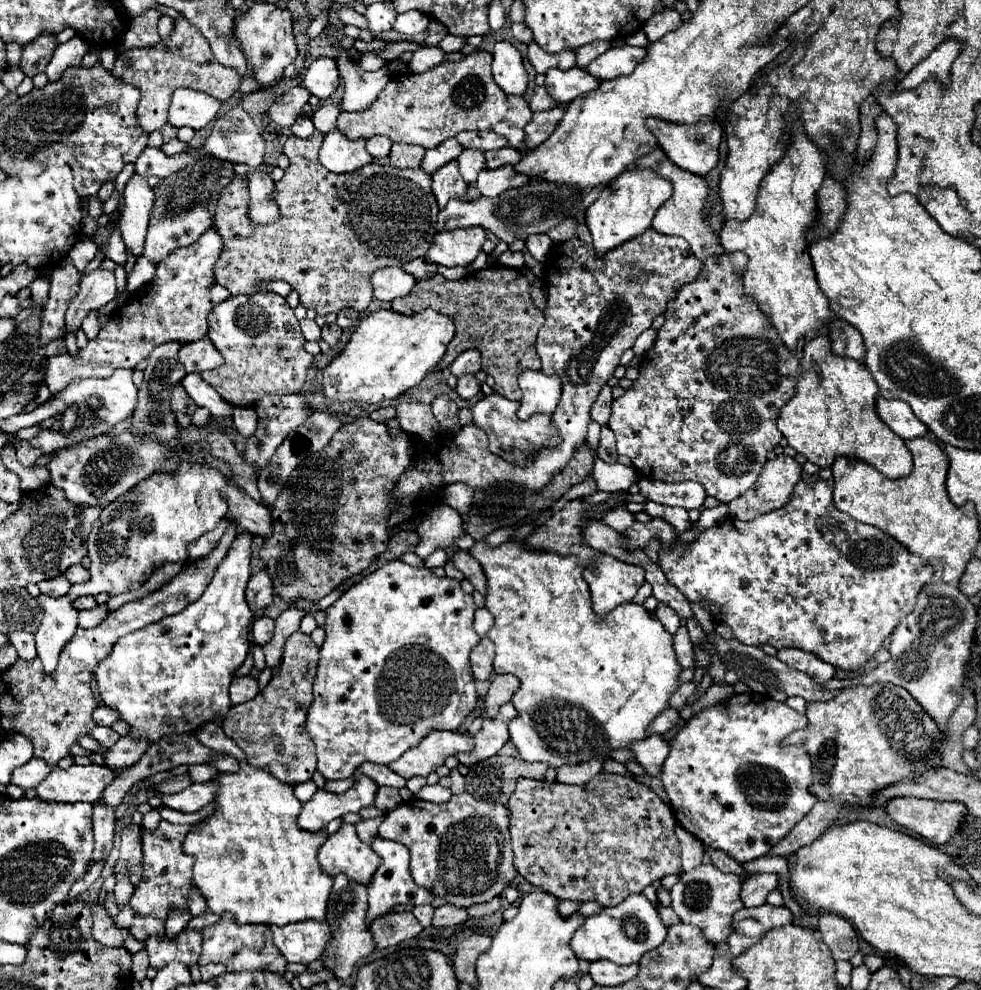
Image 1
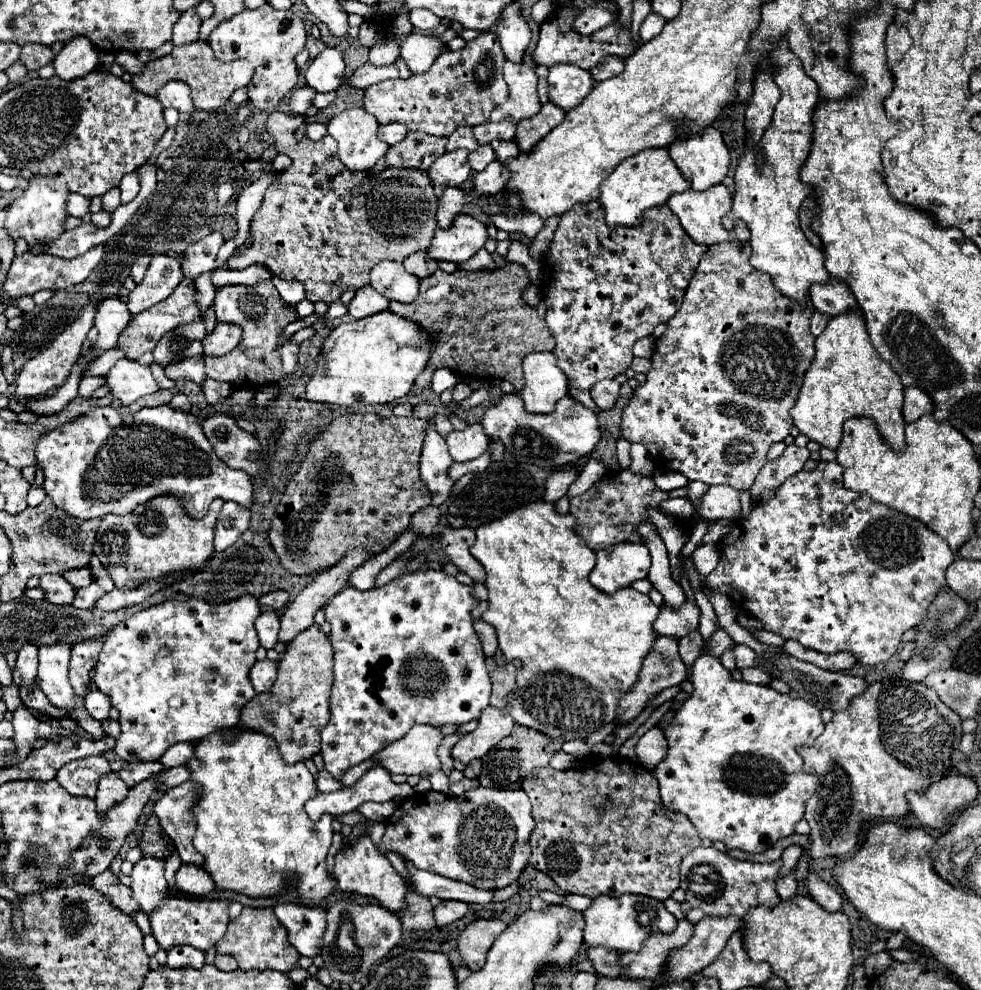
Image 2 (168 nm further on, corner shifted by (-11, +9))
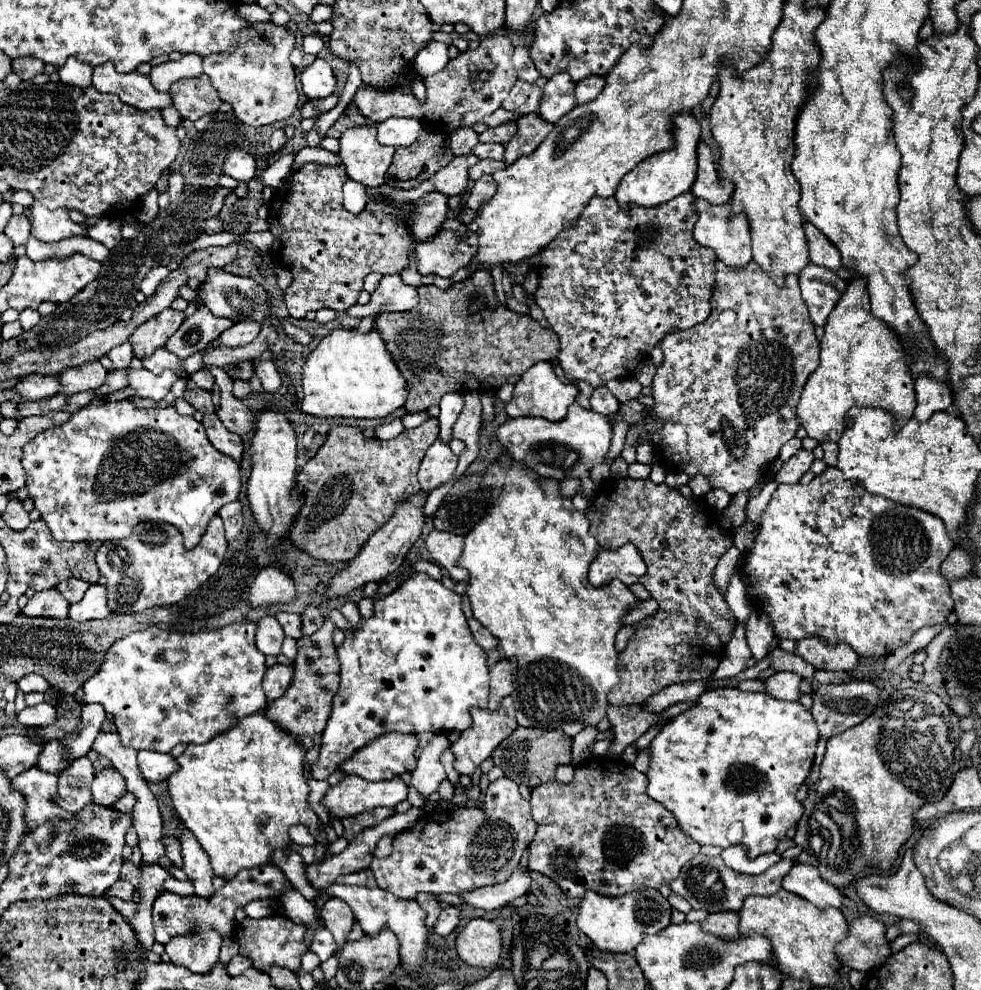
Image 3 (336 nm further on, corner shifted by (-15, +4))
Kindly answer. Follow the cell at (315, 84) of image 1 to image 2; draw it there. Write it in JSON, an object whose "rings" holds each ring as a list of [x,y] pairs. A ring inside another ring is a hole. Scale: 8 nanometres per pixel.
{"rings":[[[325,48],[319,52],[309,68],[305,70],[307,86],[315,88],[317,92],[331,92],[337,90],[345,80],[345,62],[341,52],[335,48]]]}

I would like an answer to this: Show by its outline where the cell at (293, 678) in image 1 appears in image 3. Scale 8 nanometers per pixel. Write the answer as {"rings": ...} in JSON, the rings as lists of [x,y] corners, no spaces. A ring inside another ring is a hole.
{"rings":[[[325,621],[321,629],[309,637],[301,637],[297,641],[297,657],[293,661],[293,681],[287,687],[285,695],[271,701],[265,707],[267,719],[277,723],[283,731],[291,733],[299,741],[303,737],[321,735],[329,717],[331,717],[331,703],[335,689],[339,687],[339,661],[333,643],[333,629],[331,621]]]}

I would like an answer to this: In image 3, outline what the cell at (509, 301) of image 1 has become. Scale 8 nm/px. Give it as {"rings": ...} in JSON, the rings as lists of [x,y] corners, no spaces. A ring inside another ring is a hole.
{"rings":[[[487,269],[475,271],[469,279],[453,283],[447,291],[435,285],[421,285],[419,287],[419,305],[405,313],[381,313],[377,319],[375,329],[387,343],[399,371],[409,383],[409,397],[405,409],[409,413],[417,413],[429,409],[431,405],[439,405],[441,397],[449,391],[467,393],[495,393],[503,383],[515,385],[521,375],[537,361],[555,361],[559,355],[559,337],[553,329],[541,327],[529,315],[521,315],[511,311],[509,307],[501,305],[495,293],[493,277]],[[475,299],[485,299],[485,307],[471,313],[471,305]]]}

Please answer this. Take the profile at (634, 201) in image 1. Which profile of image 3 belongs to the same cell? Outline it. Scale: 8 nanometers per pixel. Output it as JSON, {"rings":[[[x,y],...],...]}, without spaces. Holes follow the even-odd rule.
{"rings":[[[679,115],[673,119],[674,147],[671,151],[655,153],[641,161],[633,171],[629,171],[615,193],[615,199],[621,209],[627,205],[641,205],[641,207],[657,207],[667,203],[669,199],[687,193],[697,177],[697,143],[699,143],[699,123],[691,115]]]}

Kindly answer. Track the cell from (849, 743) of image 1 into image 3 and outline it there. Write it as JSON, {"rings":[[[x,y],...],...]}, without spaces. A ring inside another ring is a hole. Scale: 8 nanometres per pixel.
{"rings":[[[919,691],[919,697],[883,699],[875,707],[875,713],[867,717],[867,721],[831,737],[827,741],[827,751],[821,763],[819,781],[809,787],[809,795],[803,801],[805,813],[797,825],[795,835],[795,843],[803,847],[803,853],[797,861],[817,867],[821,877],[831,881],[835,887],[851,885],[855,877],[859,877],[869,865],[891,869],[897,859],[897,851],[913,835],[915,811],[925,803],[939,801],[951,787],[953,777],[961,767],[961,733],[959,717],[941,701],[941,697],[933,691]],[[899,705],[911,707],[909,711],[901,711]]]}

